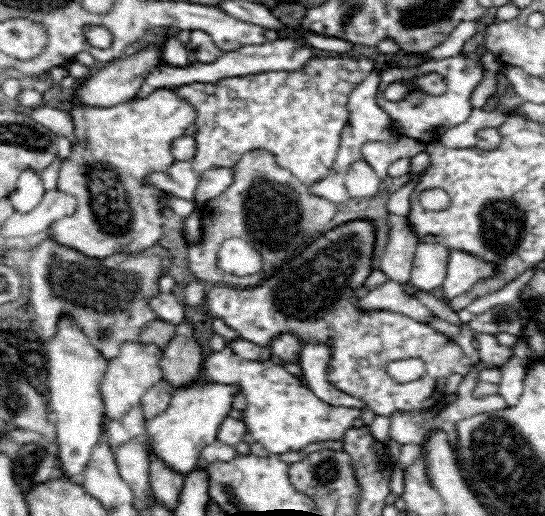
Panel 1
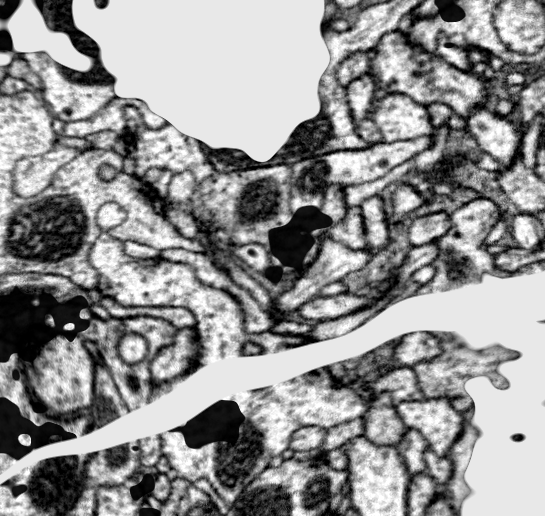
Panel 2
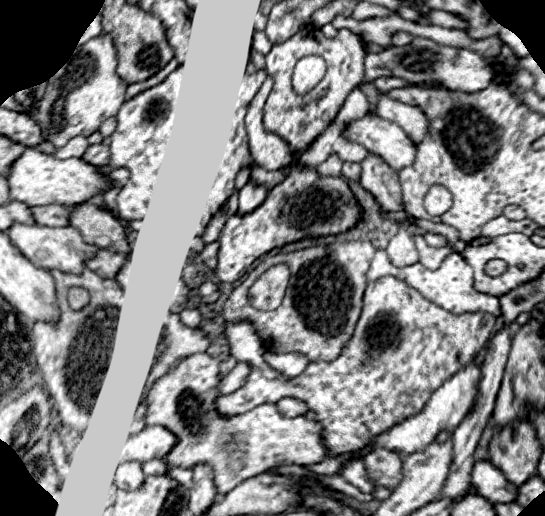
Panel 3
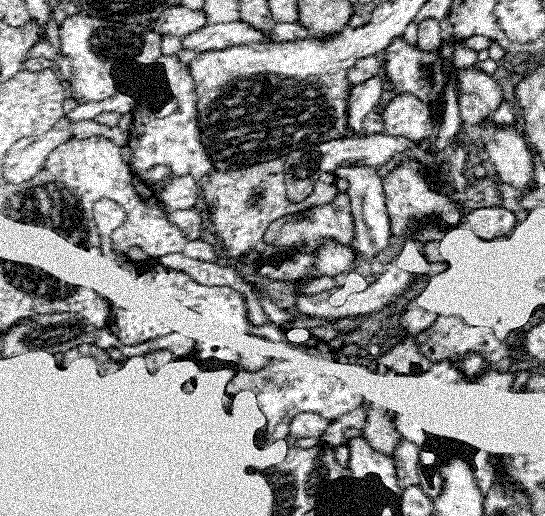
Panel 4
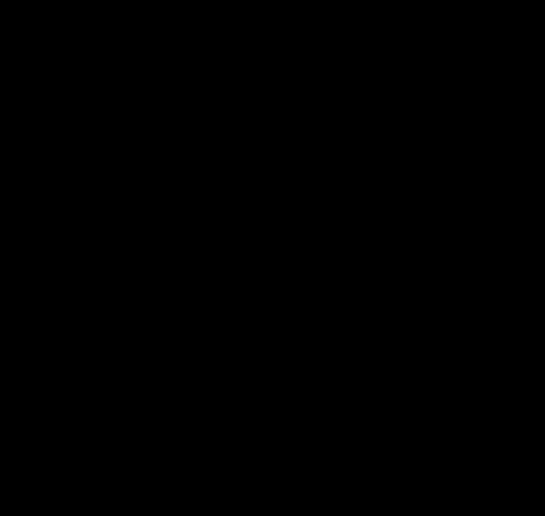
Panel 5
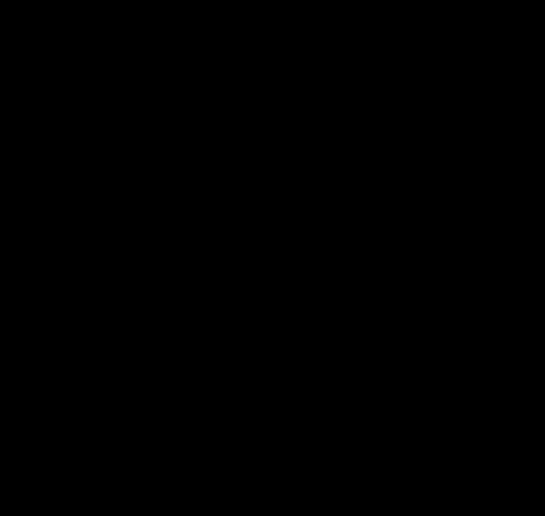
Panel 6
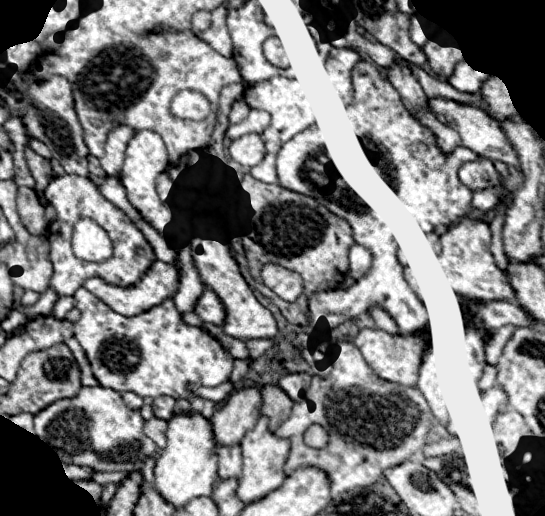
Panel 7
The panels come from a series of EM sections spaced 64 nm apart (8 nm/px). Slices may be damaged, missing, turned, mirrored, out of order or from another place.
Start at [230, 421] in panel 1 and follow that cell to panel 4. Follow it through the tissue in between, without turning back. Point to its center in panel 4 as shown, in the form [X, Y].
[305, 425]

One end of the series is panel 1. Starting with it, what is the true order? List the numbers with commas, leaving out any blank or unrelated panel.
1, 3, 7, 2, 4

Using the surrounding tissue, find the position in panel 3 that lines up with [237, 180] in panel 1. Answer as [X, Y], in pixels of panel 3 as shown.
[315, 349]

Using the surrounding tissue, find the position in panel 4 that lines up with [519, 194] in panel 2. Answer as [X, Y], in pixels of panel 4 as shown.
[528, 205]

